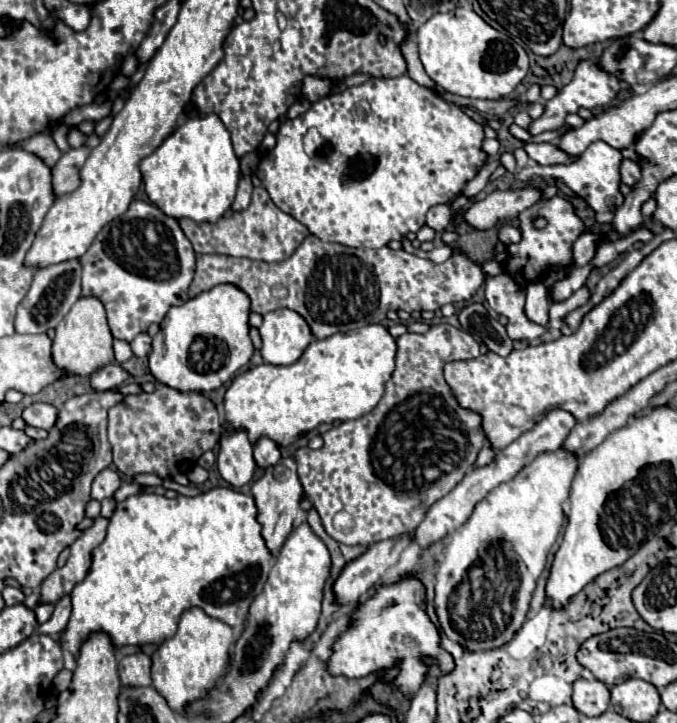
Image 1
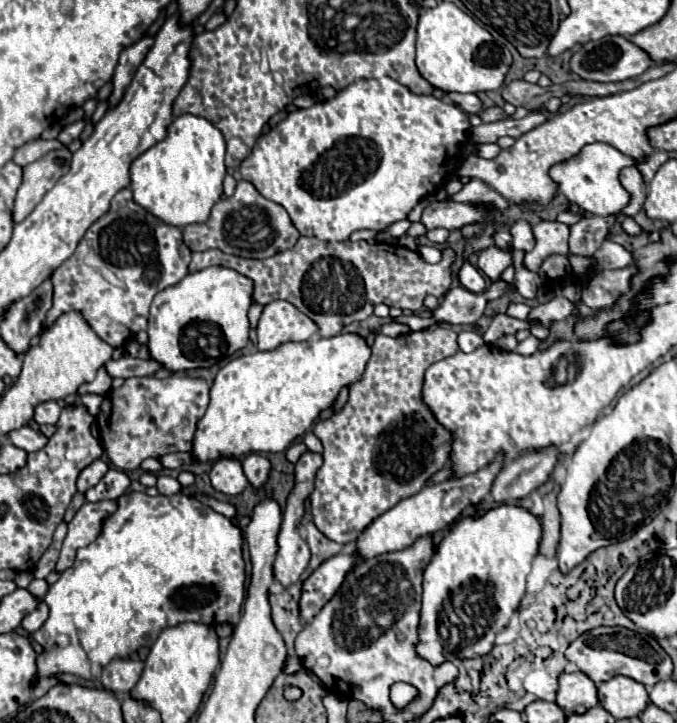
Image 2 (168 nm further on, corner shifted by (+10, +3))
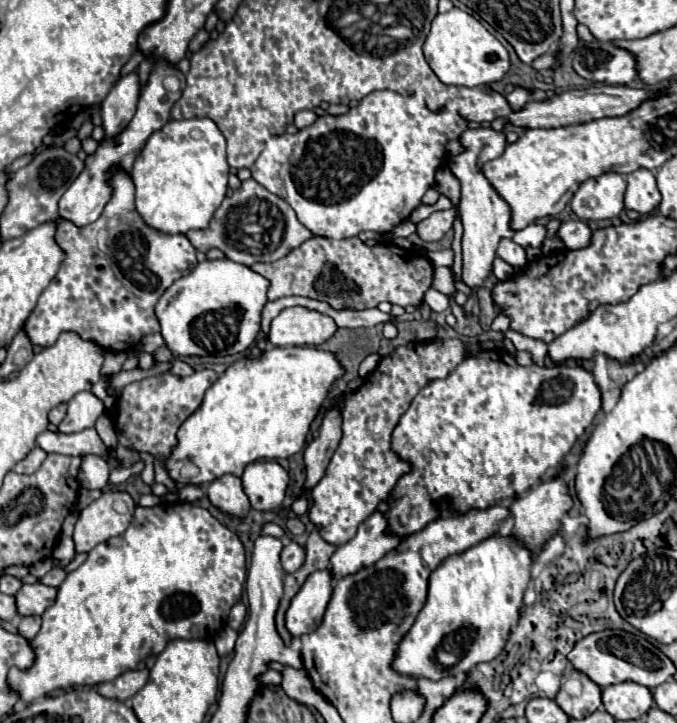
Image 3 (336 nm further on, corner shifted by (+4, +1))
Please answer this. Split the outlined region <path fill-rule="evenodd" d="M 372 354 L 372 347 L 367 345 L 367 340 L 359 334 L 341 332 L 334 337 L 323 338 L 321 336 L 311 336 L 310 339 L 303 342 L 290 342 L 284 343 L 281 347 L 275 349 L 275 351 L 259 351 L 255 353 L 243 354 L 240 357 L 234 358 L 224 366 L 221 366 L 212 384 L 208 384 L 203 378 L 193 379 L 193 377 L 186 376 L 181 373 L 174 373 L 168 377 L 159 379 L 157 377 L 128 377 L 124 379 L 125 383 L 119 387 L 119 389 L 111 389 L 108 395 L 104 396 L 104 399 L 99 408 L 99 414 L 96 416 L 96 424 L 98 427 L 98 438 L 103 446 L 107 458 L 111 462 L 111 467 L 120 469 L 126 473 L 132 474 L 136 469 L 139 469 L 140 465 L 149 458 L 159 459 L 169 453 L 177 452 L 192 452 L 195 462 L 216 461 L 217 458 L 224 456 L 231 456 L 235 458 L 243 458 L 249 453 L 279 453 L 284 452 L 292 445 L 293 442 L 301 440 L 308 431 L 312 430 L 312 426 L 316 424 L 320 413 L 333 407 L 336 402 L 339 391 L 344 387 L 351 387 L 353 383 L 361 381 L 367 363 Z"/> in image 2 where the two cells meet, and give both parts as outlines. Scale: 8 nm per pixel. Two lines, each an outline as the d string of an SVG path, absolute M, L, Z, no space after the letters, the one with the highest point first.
M341 332L334 337L311 336L303 342L284 343L275 351L243 354L221 366L210 386L210 401L202 419L197 424L193 438L192 455L195 462L216 461L231 456L243 458L249 453L284 452L293 442L301 440L316 424L320 413L333 407L339 391L361 381L372 347L359 334Z
M181 373L168 377L128 377L119 389L111 389L96 416L98 438L111 467L132 474L149 458L192 452L197 424L210 401L210 384Z

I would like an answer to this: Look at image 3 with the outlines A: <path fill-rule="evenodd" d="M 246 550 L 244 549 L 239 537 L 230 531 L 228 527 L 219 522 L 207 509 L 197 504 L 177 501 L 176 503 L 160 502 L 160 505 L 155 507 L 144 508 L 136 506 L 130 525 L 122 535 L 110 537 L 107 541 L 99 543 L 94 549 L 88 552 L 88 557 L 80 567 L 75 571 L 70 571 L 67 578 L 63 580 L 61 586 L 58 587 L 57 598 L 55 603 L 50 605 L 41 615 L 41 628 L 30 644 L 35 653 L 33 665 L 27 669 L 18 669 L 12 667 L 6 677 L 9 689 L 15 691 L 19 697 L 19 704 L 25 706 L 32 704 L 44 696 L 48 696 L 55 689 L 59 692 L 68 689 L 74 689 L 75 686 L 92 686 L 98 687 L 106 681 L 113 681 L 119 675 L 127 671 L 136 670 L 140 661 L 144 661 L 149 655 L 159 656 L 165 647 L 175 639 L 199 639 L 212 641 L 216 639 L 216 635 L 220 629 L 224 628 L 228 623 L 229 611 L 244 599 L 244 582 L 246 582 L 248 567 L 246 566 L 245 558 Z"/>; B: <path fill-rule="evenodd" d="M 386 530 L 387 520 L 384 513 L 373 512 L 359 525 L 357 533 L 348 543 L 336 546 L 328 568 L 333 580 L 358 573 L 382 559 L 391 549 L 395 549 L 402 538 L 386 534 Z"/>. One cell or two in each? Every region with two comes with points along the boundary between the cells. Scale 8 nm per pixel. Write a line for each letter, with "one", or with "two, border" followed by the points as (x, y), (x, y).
A: one
B: one

